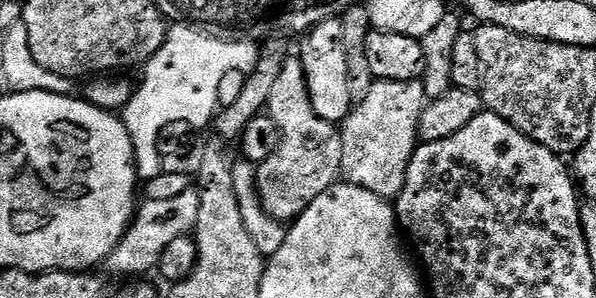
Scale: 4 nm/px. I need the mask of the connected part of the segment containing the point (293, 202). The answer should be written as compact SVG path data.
M290 58L282 66L266 112L277 123L281 144L272 157L256 168L255 191L266 214L281 222L292 222L312 205L314 198L341 179L341 129L318 118L299 58Z

